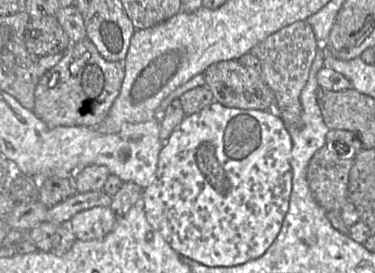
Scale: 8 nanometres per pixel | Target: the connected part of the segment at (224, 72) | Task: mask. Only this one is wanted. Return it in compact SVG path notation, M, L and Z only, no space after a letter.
M236 59L214 63L203 74L214 101L225 107L270 110L275 106L275 95L261 75Z

